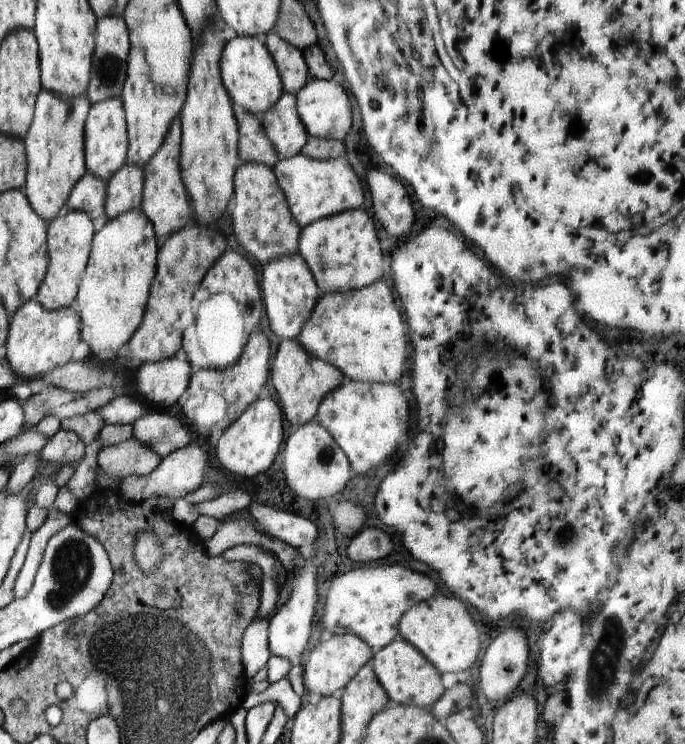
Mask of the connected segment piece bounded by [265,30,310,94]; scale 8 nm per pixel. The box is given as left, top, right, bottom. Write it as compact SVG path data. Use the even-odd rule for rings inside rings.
M274 30L266 33L265 45L280 73L283 92L296 94L310 78L303 51L282 40Z

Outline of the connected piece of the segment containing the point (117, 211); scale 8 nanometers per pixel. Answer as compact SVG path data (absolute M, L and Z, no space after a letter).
M124 165L107 182L105 213L112 220L125 212L140 208L143 197L143 169Z

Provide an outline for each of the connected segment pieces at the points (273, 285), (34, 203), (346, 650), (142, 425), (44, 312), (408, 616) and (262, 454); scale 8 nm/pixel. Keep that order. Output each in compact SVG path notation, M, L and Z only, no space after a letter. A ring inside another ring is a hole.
M299 251L260 266L259 286L271 330L280 338L296 339L320 297L318 285Z
M45 89L38 92L32 123L23 139L27 177L22 191L32 210L46 223L65 211L69 194L88 170L85 165L84 130L91 106L86 96L63 100Z
M325 635L323 640L310 652L310 658L303 667L305 688L322 697L339 695L353 677L373 659L373 653L360 637L356 635Z
M154 410L144 413L138 420L131 424L133 430L133 438L154 451L161 460L175 450L187 447L191 444L191 429L184 428L182 424L165 411Z
M36 300L28 301L10 317L9 333L4 346L5 357L12 372L15 372L20 379L26 379L28 382L28 379L40 379L42 377L43 380L44 375L71 361L72 350L81 341L80 335L80 315L75 306L48 310Z
M444 594L432 595L428 600L413 604L399 622L400 638L416 648L440 672L462 673L470 670L478 658L480 638L474 621L464 604Z
M270 397L258 398L223 432L216 444L216 454L223 470L242 476L242 478L254 478L272 466L284 440L283 412L279 406L280 404L272 401Z

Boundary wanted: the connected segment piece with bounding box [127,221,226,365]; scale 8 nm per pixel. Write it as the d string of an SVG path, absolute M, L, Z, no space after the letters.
M196 221L165 240L158 251L156 278L152 282L152 294L149 294L150 300L147 302L143 321L127 342L130 358L140 360L143 365L174 357L182 346L182 330L195 321L190 302L196 290L196 282L202 282L208 268L224 254L224 250L224 236L212 232L212 227Z

